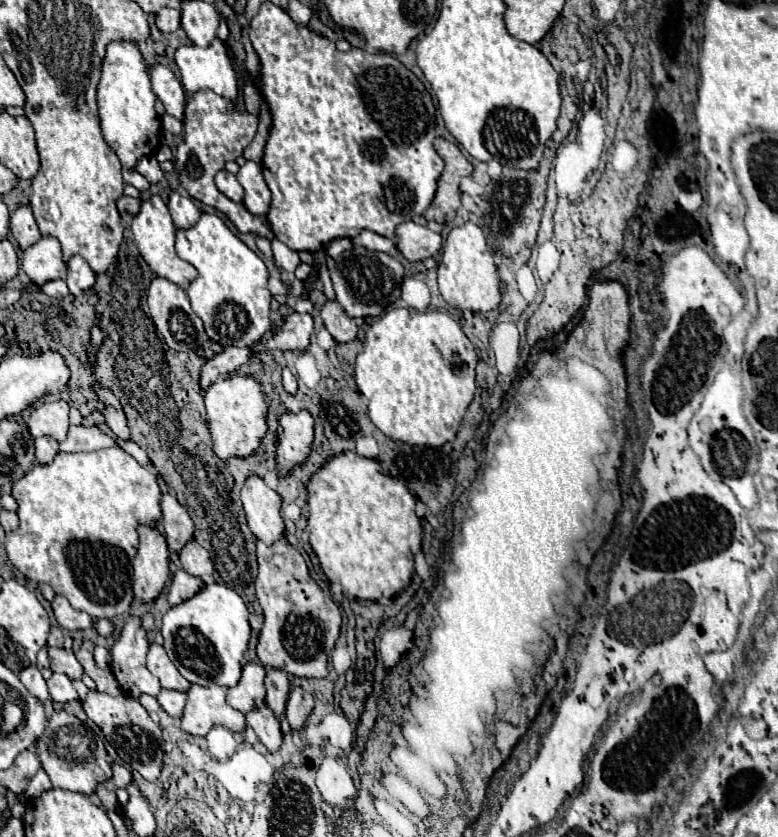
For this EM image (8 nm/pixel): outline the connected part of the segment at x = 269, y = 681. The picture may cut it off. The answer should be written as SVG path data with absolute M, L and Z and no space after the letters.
M267 668L265 686L267 686L267 706L273 710L275 718L279 722L283 722L285 720L285 702L291 692L287 674L277 668Z

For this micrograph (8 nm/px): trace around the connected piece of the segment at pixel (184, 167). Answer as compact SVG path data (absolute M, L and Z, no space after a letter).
M203 90L197 94L191 94L187 108L185 108L185 130L183 130L183 144L177 148L175 154L175 170L179 174L181 186L187 190L187 194L195 200L201 200L207 206L213 206L215 210L229 216L229 220L237 226L241 234L253 234L263 236L267 240L273 240L271 226L267 224L265 216L251 216L243 204L231 202L227 196L223 196L213 178L219 170L225 168L227 160L237 160L243 152L243 148L253 140L257 132L257 116L247 112L237 112L229 100L213 94L211 90Z

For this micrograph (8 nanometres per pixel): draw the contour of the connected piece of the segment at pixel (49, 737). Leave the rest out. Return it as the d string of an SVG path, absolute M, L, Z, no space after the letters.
M55 710L51 716L43 736L37 742L39 760L45 768L47 776L51 778L51 784L61 790L71 792L83 792L83 794L95 794L97 784L111 778L111 764L107 762L107 750L101 740L89 726L85 726L79 718L65 710Z

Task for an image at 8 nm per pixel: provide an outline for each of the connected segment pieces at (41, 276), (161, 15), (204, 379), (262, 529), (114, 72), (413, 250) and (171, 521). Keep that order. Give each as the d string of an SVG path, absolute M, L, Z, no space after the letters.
M41 238L37 244L27 248L21 258L25 274L37 284L43 286L51 280L65 280L67 266L61 256L61 246L55 238Z
M163 8L155 16L155 24L161 32L175 32L181 26L181 10Z
M229 346L221 354L215 354L213 358L205 360L199 372L199 388L207 390L209 384L213 384L217 378L231 374L233 370L241 368L249 362L249 348L235 348Z
M251 476L241 490L243 508L251 532L265 544L275 544L285 534L285 524L279 514L281 496L269 488L259 476Z
M111 42L107 46L107 54L103 58L103 74L97 88L97 100L99 100L103 138L107 140L109 148L117 154L123 166L123 180L127 184L133 184L137 190L147 192L149 182L141 174L137 174L135 166L141 158L153 156L157 152L161 120L155 112L157 96L151 90L149 72L137 44Z
M403 222L397 226L397 248L409 262L419 262L439 254L443 236L415 222Z
M161 484L161 492L163 492L163 500L161 500L161 508L163 508L163 532L165 532L165 540L171 552L179 554L181 548L193 538L193 520L189 518L187 510L177 502L175 494L169 490L167 484Z

